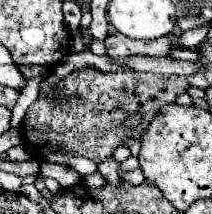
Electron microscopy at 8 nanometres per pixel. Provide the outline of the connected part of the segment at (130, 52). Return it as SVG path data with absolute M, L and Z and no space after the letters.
M109 32L105 38L107 56L131 58L131 56L165 56L171 50L169 38L163 40L131 40L121 32Z

